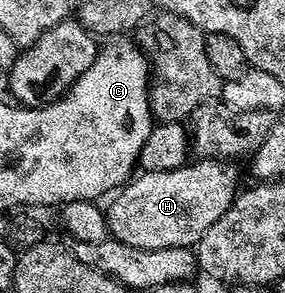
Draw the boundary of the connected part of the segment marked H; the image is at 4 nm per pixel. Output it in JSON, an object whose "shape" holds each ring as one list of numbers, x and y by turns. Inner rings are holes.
{"shape":[[199,158,194,162,171,172,143,172,118,189,115,201,105,208,110,239,145,250,198,245,205,230,229,210,240,185,234,163,218,158]]}

